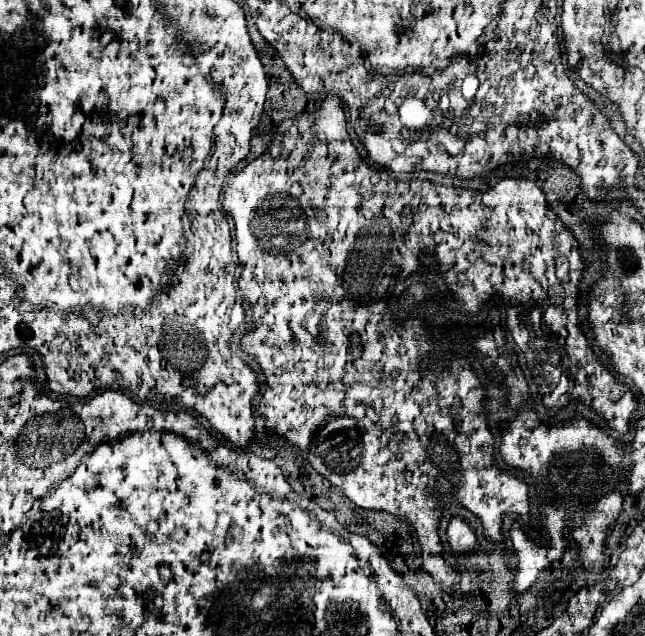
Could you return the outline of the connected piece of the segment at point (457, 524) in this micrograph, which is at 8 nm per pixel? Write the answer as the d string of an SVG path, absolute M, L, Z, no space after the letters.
M460 516L452 518L448 524L448 542L450 542L450 548L456 552L458 560L464 558L466 548L472 548L478 544L474 530Z

